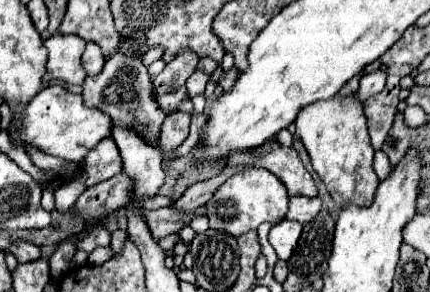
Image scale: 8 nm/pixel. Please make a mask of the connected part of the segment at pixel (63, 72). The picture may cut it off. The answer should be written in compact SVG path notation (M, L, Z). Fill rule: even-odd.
M56 32L44 42L48 50L46 60L46 74L42 76L44 84L50 84L52 80L64 80L68 84L82 84L86 78L86 72L82 70L80 56L86 48L86 42L78 36L66 36Z

